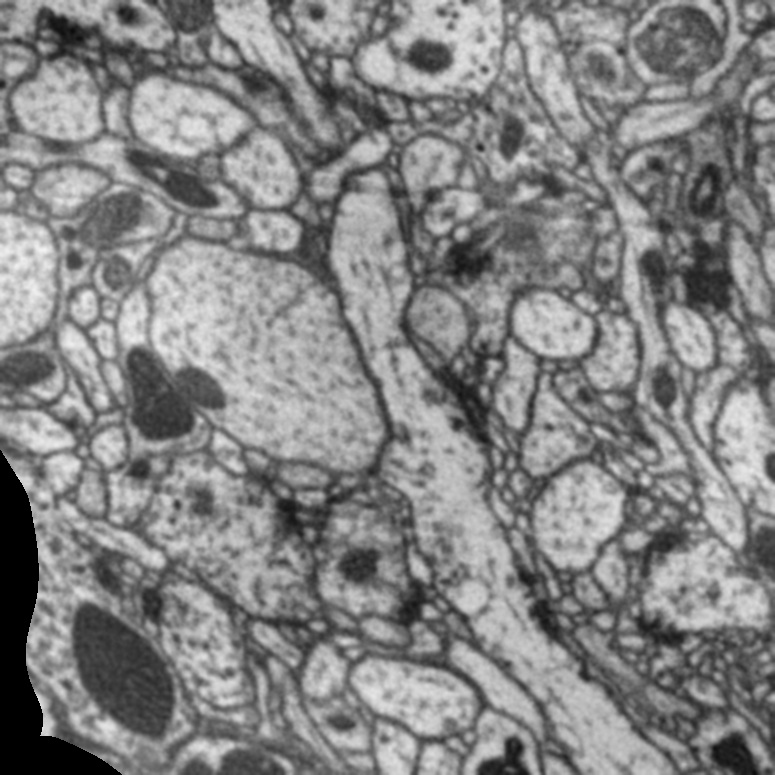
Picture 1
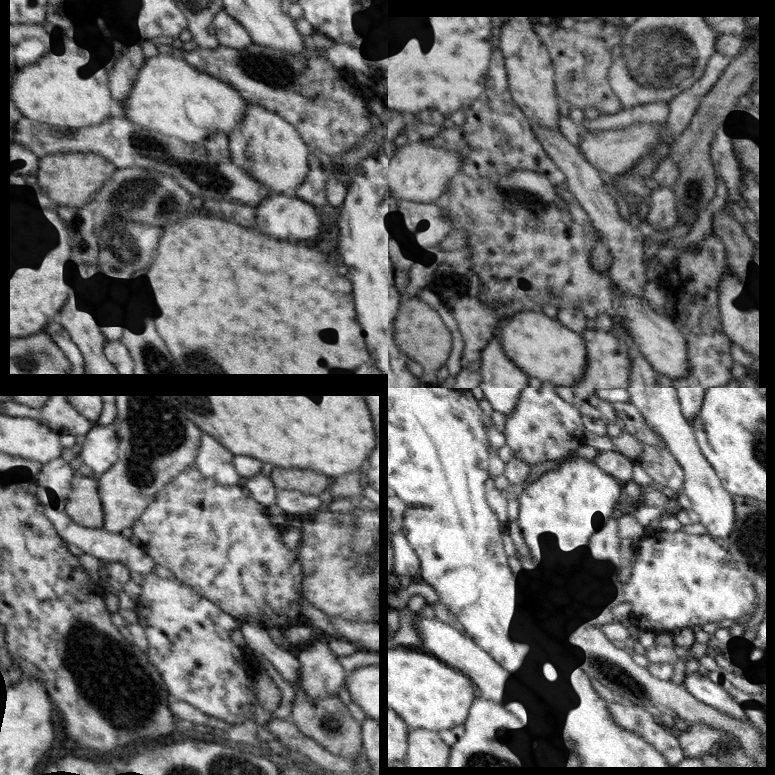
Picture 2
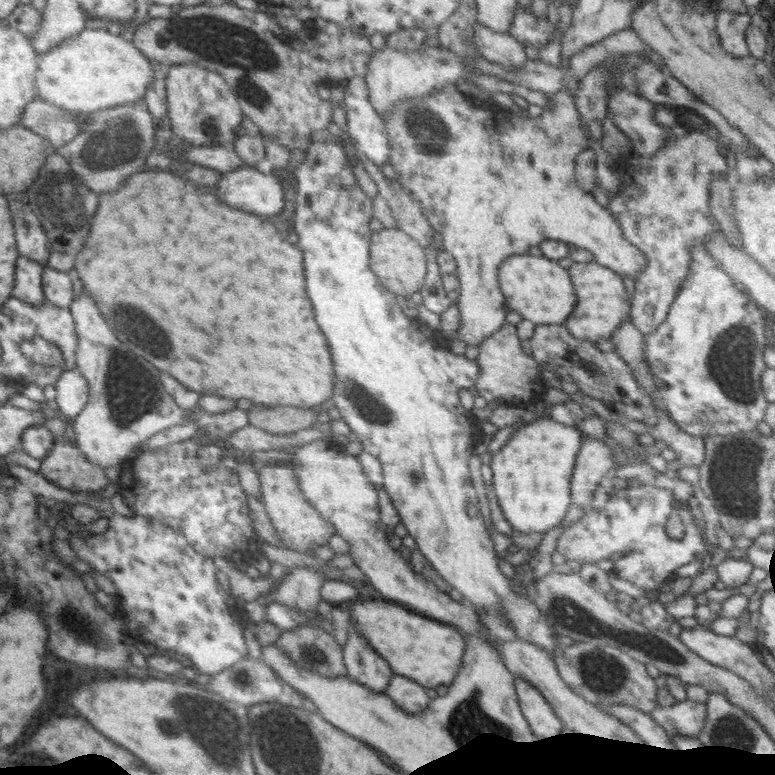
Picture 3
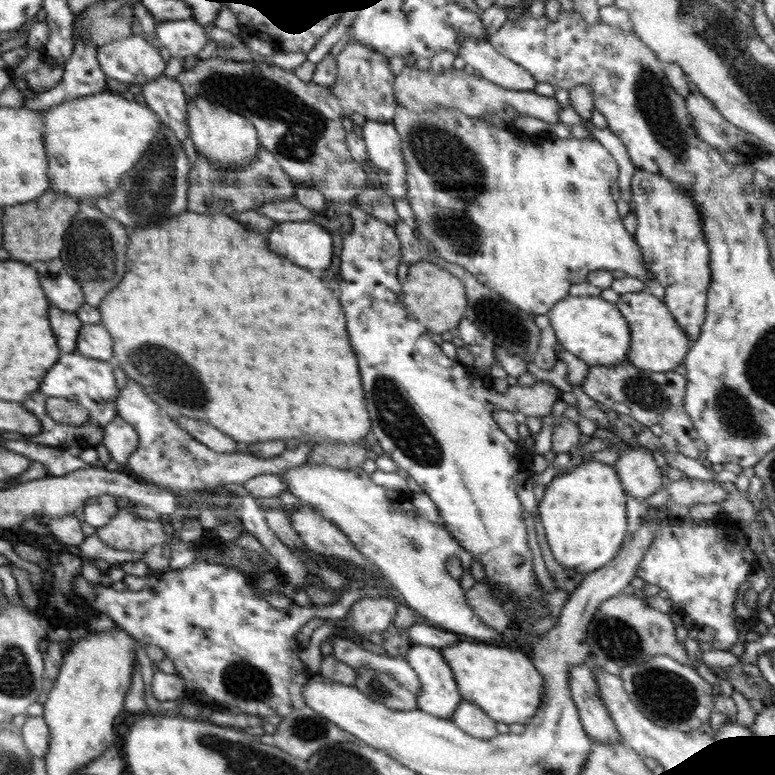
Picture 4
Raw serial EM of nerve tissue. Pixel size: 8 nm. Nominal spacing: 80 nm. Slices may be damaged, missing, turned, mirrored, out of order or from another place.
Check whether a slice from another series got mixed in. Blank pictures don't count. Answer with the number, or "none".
none

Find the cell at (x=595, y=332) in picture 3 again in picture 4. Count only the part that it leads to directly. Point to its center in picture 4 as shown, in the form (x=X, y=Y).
(x=657, y=345)

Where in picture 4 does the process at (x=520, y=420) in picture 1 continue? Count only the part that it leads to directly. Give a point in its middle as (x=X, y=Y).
(x=528, y=218)

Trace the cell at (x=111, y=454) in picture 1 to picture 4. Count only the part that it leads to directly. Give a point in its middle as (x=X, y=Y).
(x=120, y=437)

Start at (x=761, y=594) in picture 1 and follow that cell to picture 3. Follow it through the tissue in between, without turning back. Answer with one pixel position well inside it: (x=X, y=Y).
(x=631, y=526)

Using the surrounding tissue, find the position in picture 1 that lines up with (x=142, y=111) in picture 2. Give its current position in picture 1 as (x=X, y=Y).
(x=133, y=125)

